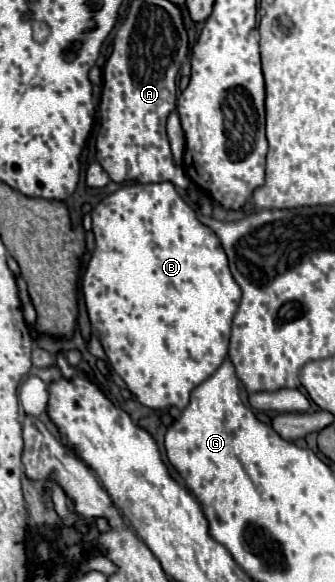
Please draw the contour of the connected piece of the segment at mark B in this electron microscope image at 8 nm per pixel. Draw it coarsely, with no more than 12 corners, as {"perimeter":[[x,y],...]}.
{"perimeter":[[170,181],[94,207],[92,329],[142,405],[184,409],[242,299]]}

